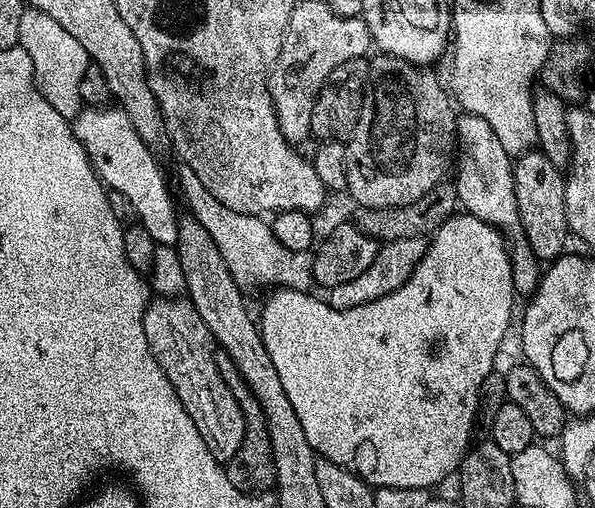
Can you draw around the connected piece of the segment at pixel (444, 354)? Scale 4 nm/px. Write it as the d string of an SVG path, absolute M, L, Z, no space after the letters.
M466 212L452 214L430 235L425 256L400 290L389 292L381 296L381 300L373 300L357 308L338 310L331 306L330 301L323 299L322 302L314 298L314 293L305 290L275 288L268 294L271 295L263 306L263 315L257 318L263 331L263 343L269 352L269 360L273 360L273 368L277 368L277 376L281 376L281 388L285 388L285 396L289 396L289 404L293 404L293 412L297 412L297 420L301 420L301 429L305 431L318 457L353 472L372 488L434 488L438 482L445 481L450 474L452 477L458 471L473 442L474 414L478 410L481 382L496 369L495 357L511 326L511 309L517 297L509 242L499 227L491 226L485 220Z

